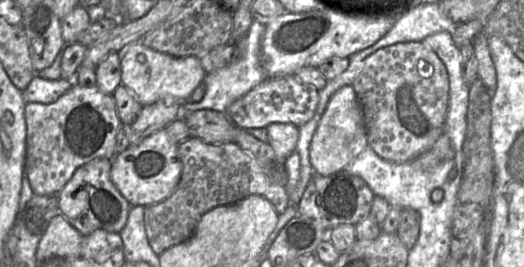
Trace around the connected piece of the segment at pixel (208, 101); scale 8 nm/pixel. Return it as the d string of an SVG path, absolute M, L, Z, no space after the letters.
M253 20L247 34L236 42L234 58L226 67L206 73L202 84L205 86L204 97L199 102L182 101L178 109L178 118L185 118L193 111L210 109L223 112L237 99L270 78L261 63L261 39L265 25Z

